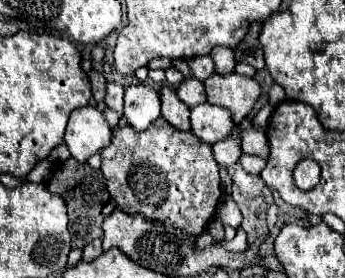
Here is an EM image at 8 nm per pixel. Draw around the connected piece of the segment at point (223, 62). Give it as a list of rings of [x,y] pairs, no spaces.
[[[218,46],[218,48],[212,50],[210,58],[214,62],[214,72],[216,74],[230,74],[230,72],[234,72],[234,64],[236,62],[234,62],[234,54],[232,54],[230,48]]]

